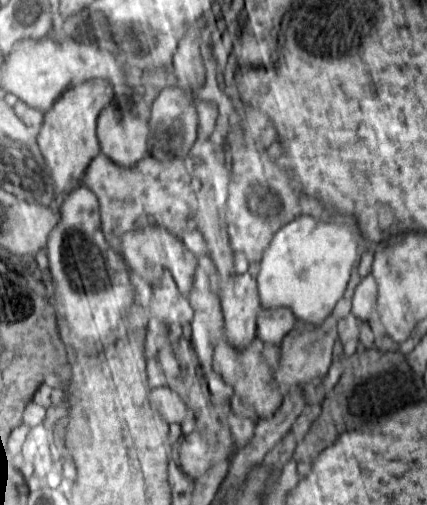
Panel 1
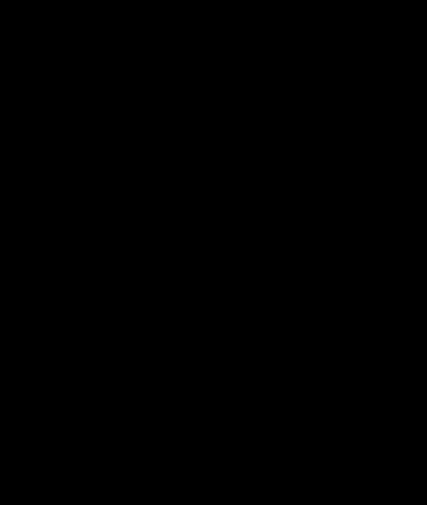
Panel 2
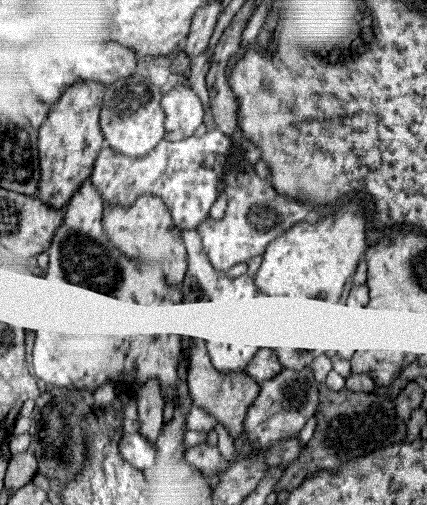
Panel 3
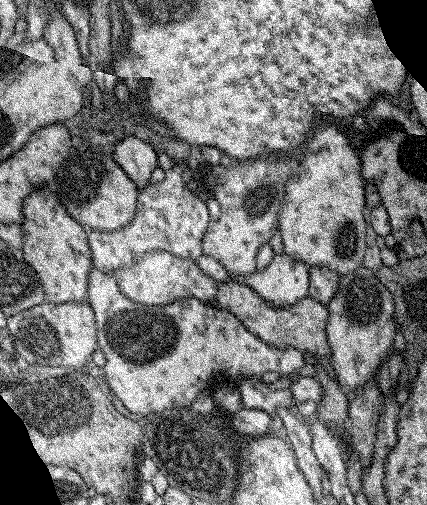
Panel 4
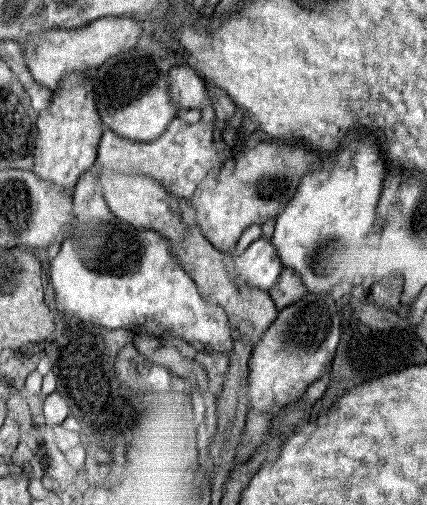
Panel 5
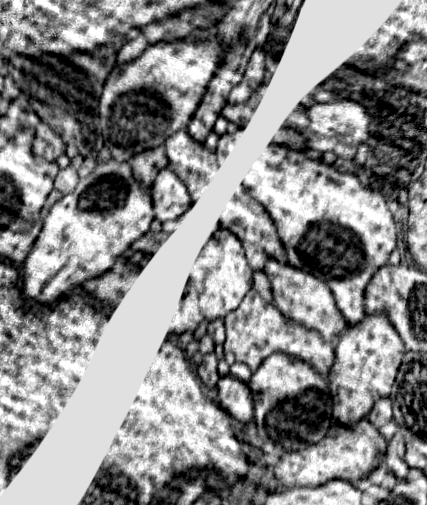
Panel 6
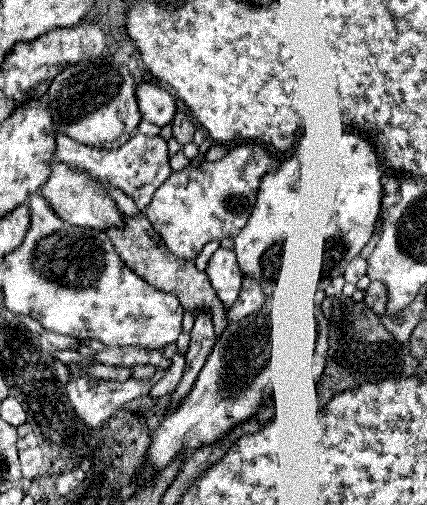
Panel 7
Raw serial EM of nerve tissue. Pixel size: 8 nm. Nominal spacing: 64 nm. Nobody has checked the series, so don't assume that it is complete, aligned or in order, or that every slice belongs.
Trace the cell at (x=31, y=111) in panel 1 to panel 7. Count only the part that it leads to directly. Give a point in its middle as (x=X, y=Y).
(x=1, y=110)

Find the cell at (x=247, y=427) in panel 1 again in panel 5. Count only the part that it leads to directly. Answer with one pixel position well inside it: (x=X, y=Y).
(x=216, y=365)

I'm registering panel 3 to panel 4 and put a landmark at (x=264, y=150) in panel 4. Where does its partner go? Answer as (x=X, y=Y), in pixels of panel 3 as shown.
(x=294, y=185)

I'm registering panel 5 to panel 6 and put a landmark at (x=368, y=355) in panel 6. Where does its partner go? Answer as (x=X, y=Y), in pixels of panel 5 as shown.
(x=65, y=156)

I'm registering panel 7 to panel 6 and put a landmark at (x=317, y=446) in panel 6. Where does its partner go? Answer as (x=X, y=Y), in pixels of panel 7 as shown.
(x=62, y=66)

